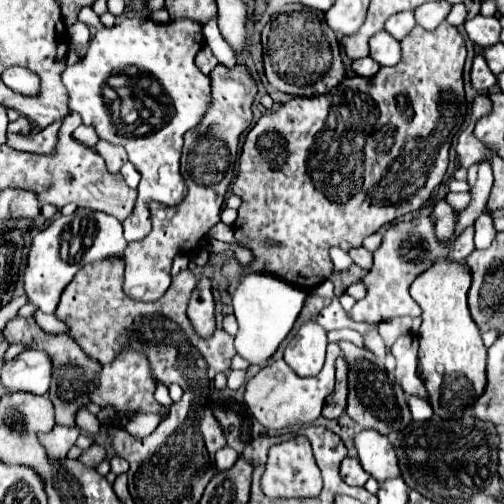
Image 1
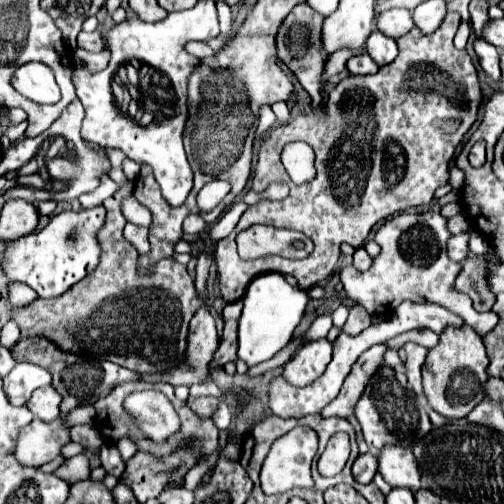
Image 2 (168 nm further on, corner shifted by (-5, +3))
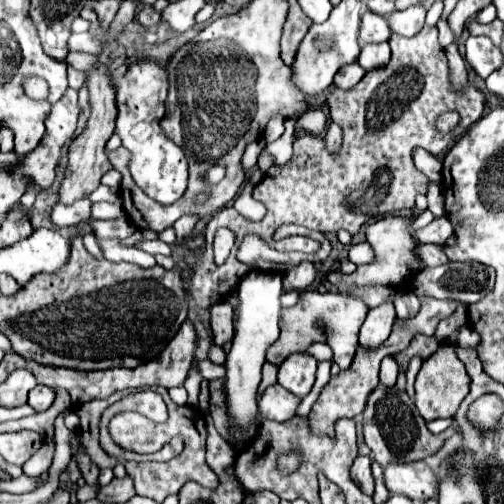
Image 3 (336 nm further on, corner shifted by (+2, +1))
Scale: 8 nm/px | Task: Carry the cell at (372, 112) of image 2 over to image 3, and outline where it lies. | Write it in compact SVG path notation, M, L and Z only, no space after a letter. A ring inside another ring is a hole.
M425 26L413 38L393 34L389 44L391 60L385 68L369 70L353 90L333 88L327 98L329 118L345 128L345 142L339 152L331 154L325 150L323 140L313 134L297 134L293 142L293 160L283 168L271 166L263 180L253 188L253 198L263 202L267 208L265 218L253 222L237 212L229 212L229 208L223 208L215 214L215 220L207 224L203 252L189 256L189 262L193 264L189 294L197 306L211 308L217 302L229 300L239 280L251 270L251 266L237 262L233 254L235 250L231 250L225 264L215 264L213 238L219 228L229 228L235 234L233 248L237 248L249 232L269 240L283 224L297 224L323 234L347 230L355 236L371 218L401 208L415 208L417 194L427 194L429 178L415 168L413 150L421 146L429 154L439 156L481 118L485 96L469 82L461 92L453 90L447 56L437 40L435 26ZM445 110L457 110L461 114L461 122L451 134L441 136L433 130L433 120ZM371 184L373 194L365 194Z

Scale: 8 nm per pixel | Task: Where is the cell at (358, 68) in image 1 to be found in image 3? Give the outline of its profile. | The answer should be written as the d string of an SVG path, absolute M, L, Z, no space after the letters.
M353 62L353 64L349 64L349 66L343 66L343 68L337 72L335 86L337 86L337 88L343 88L343 90L349 90L349 88L353 88L363 76L365 76L365 70L363 70L357 62Z

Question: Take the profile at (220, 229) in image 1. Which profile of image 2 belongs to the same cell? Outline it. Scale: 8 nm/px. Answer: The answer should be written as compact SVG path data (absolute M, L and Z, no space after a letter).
M188 216L184 220L184 232L186 234L196 234L196 232L202 232L206 228L204 220L200 220L200 216Z

